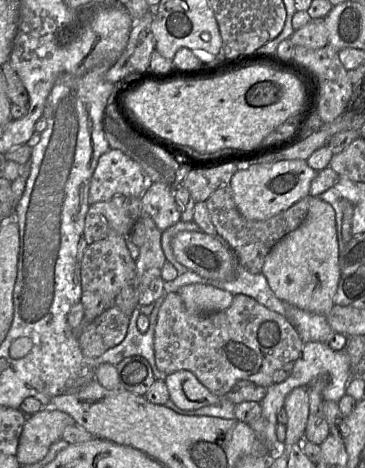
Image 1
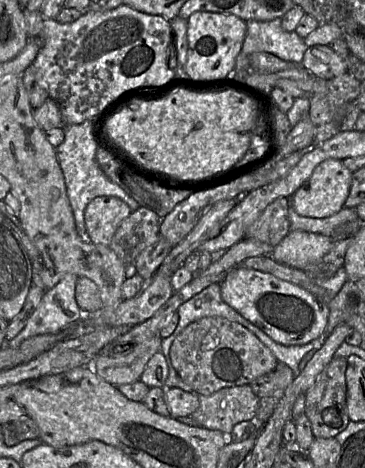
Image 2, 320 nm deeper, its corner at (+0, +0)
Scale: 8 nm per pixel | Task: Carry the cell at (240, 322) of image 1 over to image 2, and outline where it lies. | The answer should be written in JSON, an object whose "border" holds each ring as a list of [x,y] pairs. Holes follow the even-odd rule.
{"border":[[[219,316],[203,317],[188,324],[173,340],[169,357],[181,380],[198,395],[250,384],[272,372],[279,362],[254,333],[238,322]]]}

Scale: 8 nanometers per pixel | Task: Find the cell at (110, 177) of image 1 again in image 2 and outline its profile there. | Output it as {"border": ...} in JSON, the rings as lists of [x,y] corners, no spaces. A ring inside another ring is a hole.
{"border":[[[117,197],[94,198],[85,209],[87,239],[96,245],[109,246],[119,225],[131,212],[130,207]]]}

